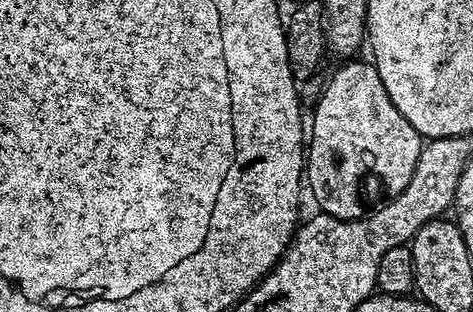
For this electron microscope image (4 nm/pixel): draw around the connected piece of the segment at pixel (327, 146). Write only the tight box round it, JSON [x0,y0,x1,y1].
[304,58,424,220]

